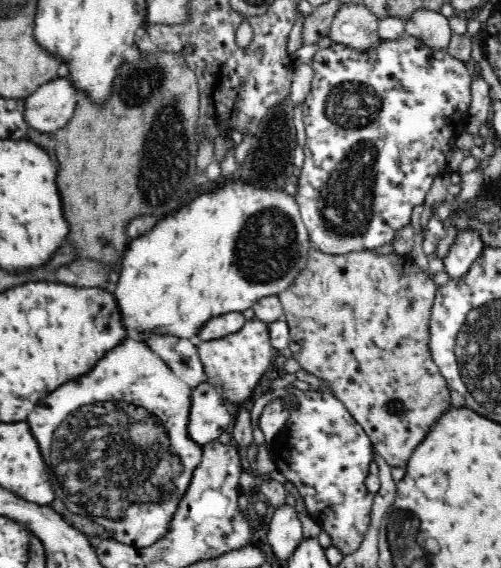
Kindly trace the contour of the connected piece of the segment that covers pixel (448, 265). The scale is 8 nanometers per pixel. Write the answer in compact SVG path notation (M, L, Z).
M456 232L453 244L443 259L444 270L452 279L462 279L476 257L482 253L482 240L476 232Z

